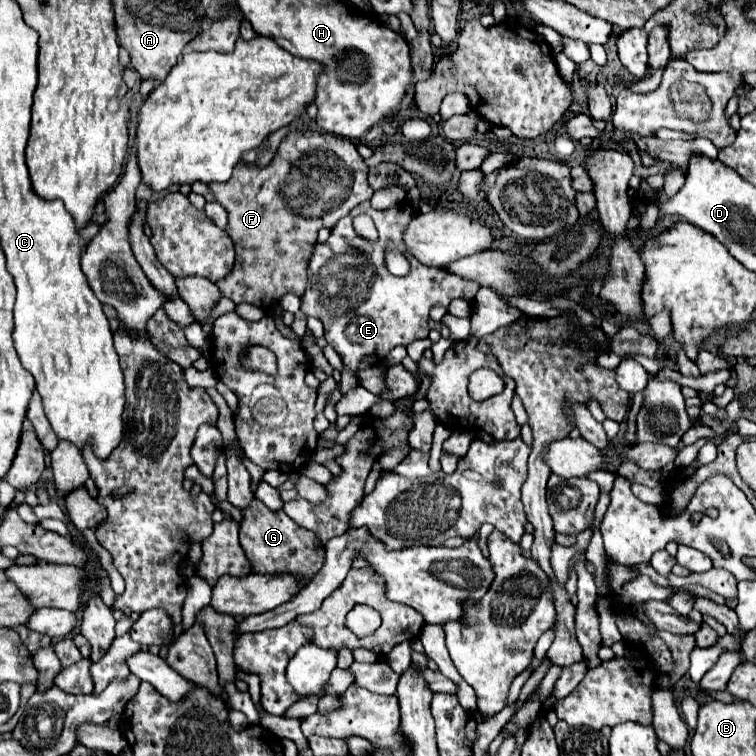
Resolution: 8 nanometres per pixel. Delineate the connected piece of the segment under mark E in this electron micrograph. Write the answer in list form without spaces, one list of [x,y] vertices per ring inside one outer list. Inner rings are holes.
[[[364,202],[332,228],[330,238],[324,244],[316,244],[314,248],[308,264],[308,288],[302,296],[300,310],[322,320],[326,342],[342,358],[344,368],[338,382],[342,394],[360,388],[356,372],[374,366],[376,358],[372,354],[388,354],[398,344],[408,346],[418,338],[428,338],[428,314],[434,306],[448,308],[456,298],[472,300],[480,288],[476,282],[448,274],[442,268],[424,266],[408,254],[408,248],[402,242],[402,232],[414,216],[416,210],[408,204],[374,210],[370,202]],[[358,214],[368,214],[374,220],[378,242],[368,242],[354,232],[352,218]],[[388,246],[398,248],[408,258],[410,274],[398,278],[388,272],[384,262]]]

